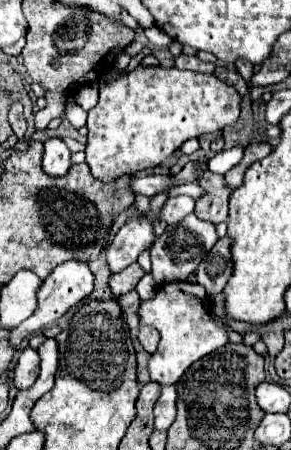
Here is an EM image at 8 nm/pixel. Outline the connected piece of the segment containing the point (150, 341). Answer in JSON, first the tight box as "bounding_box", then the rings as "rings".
{"bounding_box":[138,324,160,354],"rings":[[[142,324],[140,330],[138,330],[138,340],[140,340],[140,344],[144,346],[144,350],[148,354],[154,354],[156,352],[156,346],[160,342],[160,334],[152,326],[144,326]]]}

